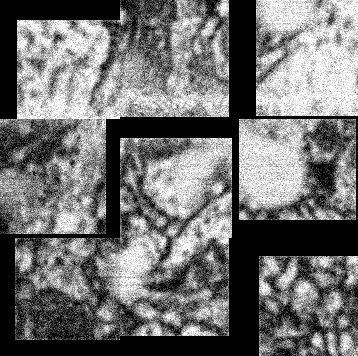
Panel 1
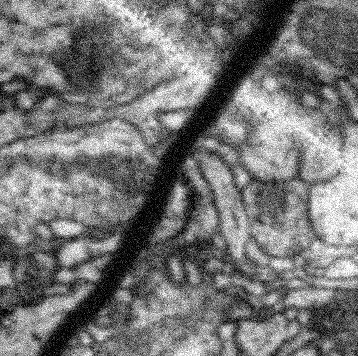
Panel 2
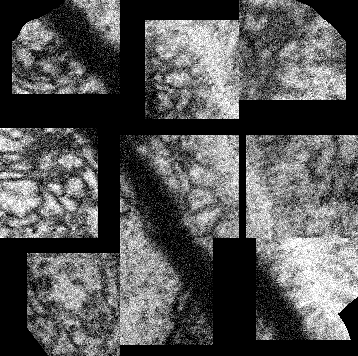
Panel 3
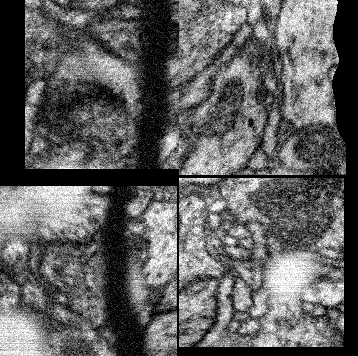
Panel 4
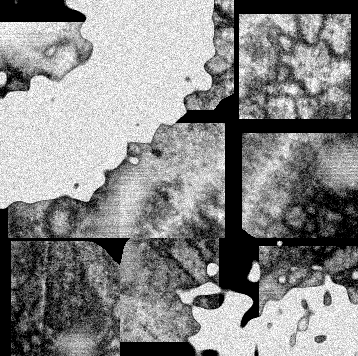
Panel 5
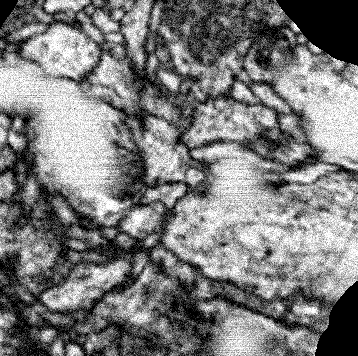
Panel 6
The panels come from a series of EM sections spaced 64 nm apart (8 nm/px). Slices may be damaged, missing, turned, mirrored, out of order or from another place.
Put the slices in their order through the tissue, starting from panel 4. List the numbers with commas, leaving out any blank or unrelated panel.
4, 6, 5, 2, 1, 3

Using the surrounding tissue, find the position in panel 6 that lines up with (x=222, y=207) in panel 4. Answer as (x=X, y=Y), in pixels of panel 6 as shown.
(x=187, y=84)

